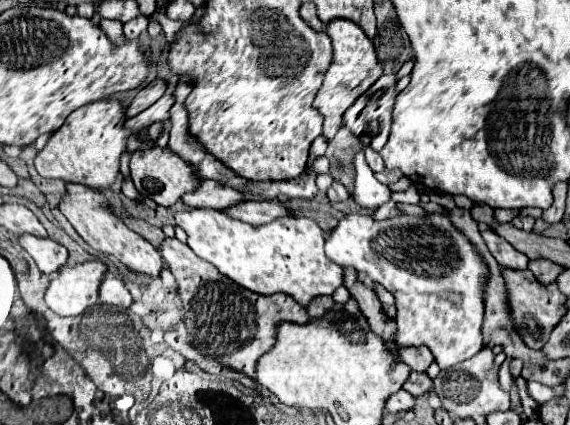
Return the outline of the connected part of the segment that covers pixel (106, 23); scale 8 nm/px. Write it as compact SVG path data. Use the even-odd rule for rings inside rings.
M101 19L99 25L101 25L101 29L107 33L107 37L109 37L113 43L117 43L117 45L125 43L125 37L123 37L123 23L121 23L121 21Z

